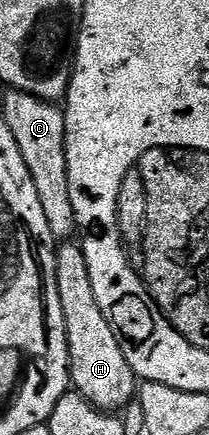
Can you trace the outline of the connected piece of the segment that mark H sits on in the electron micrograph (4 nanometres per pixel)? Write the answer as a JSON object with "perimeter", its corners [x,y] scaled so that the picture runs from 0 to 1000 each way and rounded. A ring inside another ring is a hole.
{"perimeter":[[[311,556],[273,570],[273,664],[282,667],[282,694],[311,733],[311,775],[330,789],[330,823],[340,830],[340,883],[383,901],[450,938],[526,952],[574,949],[574,938],[617,929],[617,917],[641,917],[665,892],[660,867],[641,864],[608,823],[560,784],[560,770],[541,766],[541,752],[493,731],[493,713],[474,713],[474,694],[455,694],[455,667],[435,667],[435,639],[416,630],[416,602],[407,586],[388,582],[364,559]]]}

